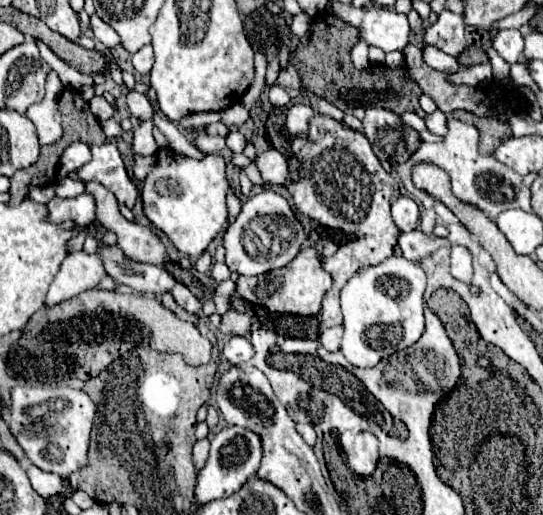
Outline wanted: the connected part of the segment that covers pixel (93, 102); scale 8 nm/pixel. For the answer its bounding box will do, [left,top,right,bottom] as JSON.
[89,96,113,121]

